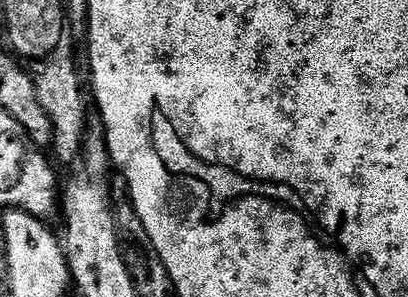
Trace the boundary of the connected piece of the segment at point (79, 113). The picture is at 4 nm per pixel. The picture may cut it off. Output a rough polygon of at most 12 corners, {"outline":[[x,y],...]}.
{"outline":[[64,27],[36,90],[50,118],[58,160],[72,164],[89,121],[75,56]]}

